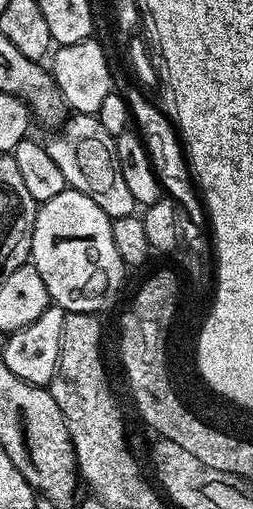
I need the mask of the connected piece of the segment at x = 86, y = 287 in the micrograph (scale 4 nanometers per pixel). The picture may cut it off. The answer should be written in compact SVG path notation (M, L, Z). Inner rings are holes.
M71 188L37 209L30 262L42 276L49 299L70 314L96 314L104 297L119 288L126 273L118 248L114 248L112 219L90 196Z

